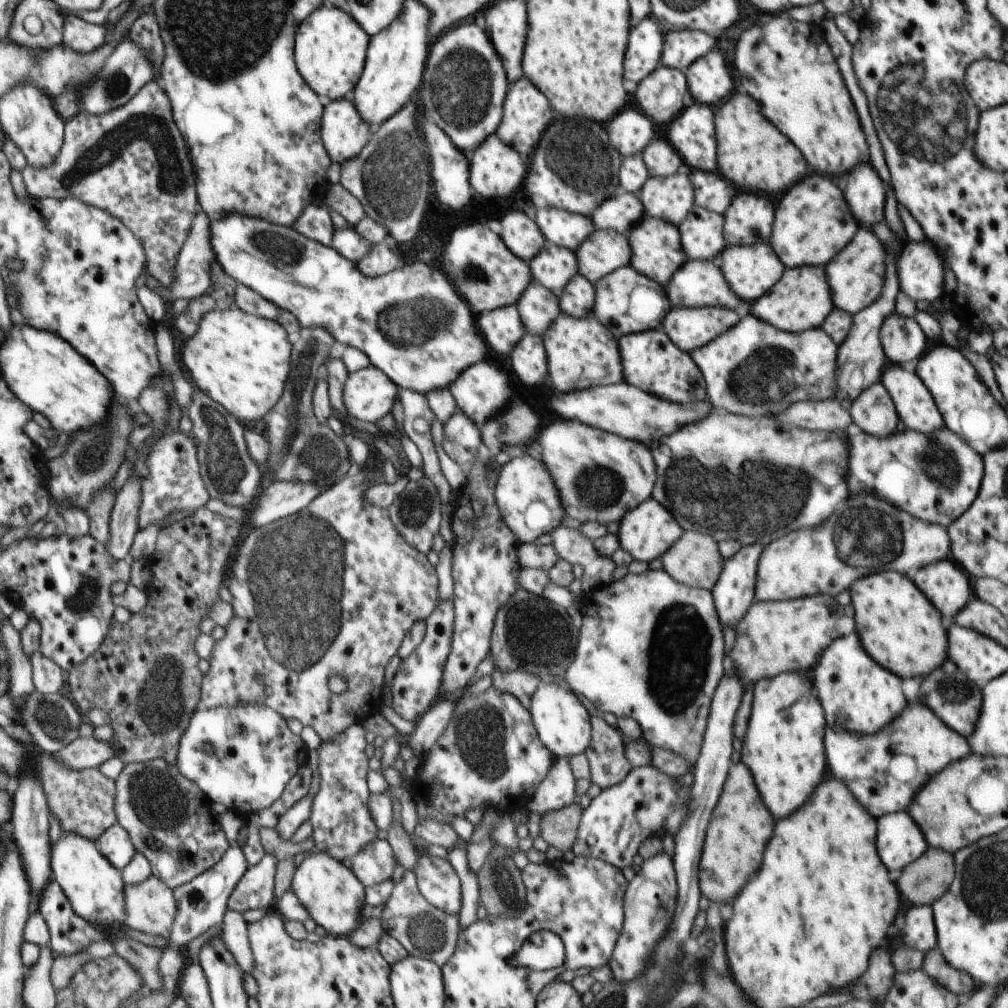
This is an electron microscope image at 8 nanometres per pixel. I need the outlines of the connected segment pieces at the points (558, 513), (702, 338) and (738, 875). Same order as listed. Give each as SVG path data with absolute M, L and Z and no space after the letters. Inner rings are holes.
M530 455L513 457L508 464L502 465L494 487L494 496L506 526L522 543L533 543L542 535L551 533L566 518L566 508L562 506L554 478L541 460Z
M672 307L663 318L665 334L684 352L706 346L740 322L740 316L726 307Z
M732 764L716 808L712 811L701 852L700 890L708 900L723 905L738 894L746 880L758 870L764 846L772 834L774 818L760 800L760 792L744 764Z

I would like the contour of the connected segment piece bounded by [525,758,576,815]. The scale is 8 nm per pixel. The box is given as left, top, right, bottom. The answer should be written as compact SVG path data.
M557 758L544 778L544 782L534 791L534 796L525 803L528 812L546 814L574 803L576 796L575 778L567 758Z

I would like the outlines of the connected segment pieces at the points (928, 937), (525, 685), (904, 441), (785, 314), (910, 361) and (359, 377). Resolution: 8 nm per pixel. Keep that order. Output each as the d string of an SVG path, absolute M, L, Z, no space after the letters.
M931 905L913 906L906 912L902 940L906 946L923 953L937 947L938 936Z
M498 668L491 674L492 685L496 690L515 696L526 710L532 706L532 694L542 683L535 674L528 674L523 670L502 672Z
M854 423L848 426L847 432L850 454L846 474L848 488L855 494L853 496L871 495L874 508L887 512L886 506L892 504L924 522L947 527L978 498L984 460L946 426L926 436L908 428L906 432L890 434L888 438L874 438Z
M808 266L787 268L778 284L774 284L766 294L752 302L749 312L766 324L788 333L798 334L821 327L824 318L832 312L830 288L826 284L824 270Z
M892 312L882 322L880 340L888 363L894 365L913 366L931 346L914 317L904 318L898 312Z
M374 365L348 373L342 388L346 412L362 422L378 422L392 412L400 388Z

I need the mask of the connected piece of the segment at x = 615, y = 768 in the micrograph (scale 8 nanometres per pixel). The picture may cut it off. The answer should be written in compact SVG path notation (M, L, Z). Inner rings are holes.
M590 715L590 722L592 742L585 755L589 760L591 782L604 789L622 782L633 766L624 756L621 731L600 716Z

